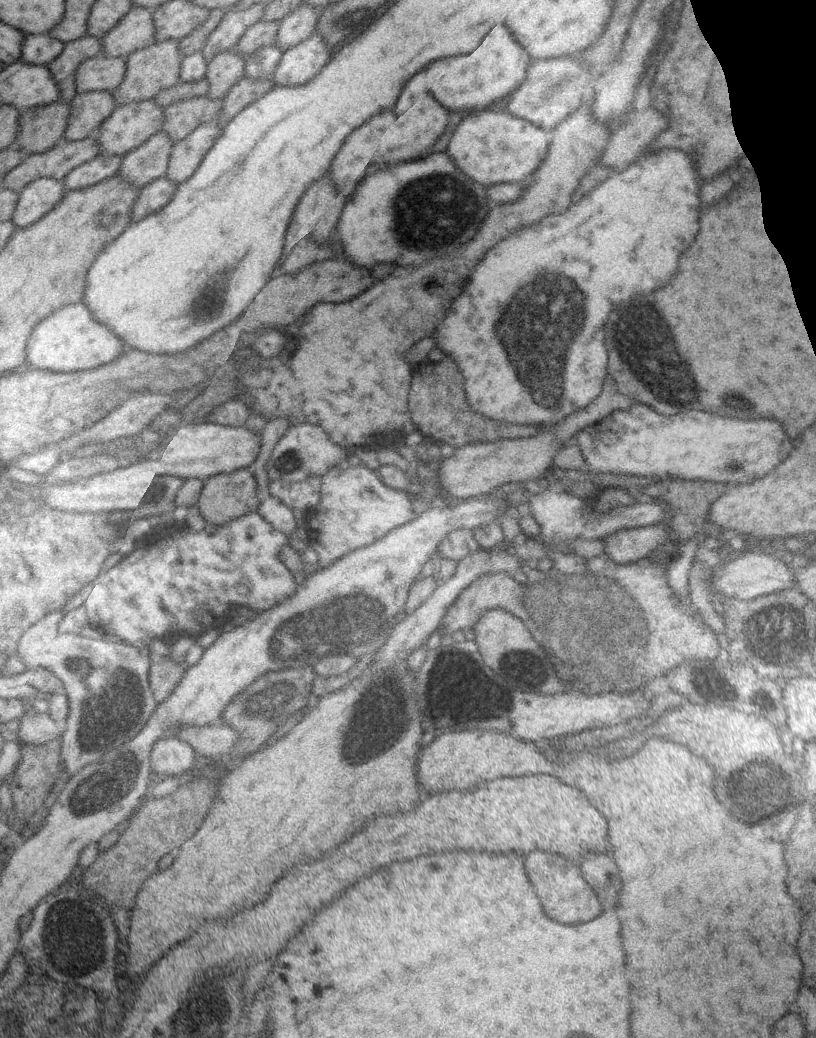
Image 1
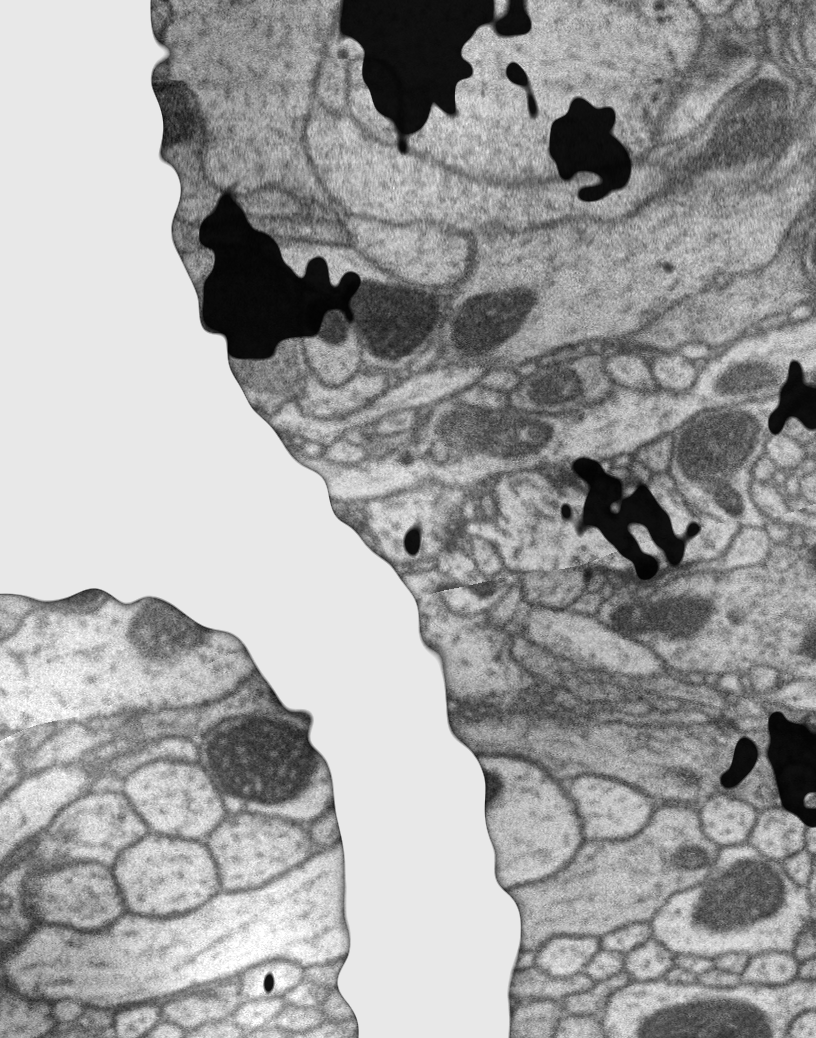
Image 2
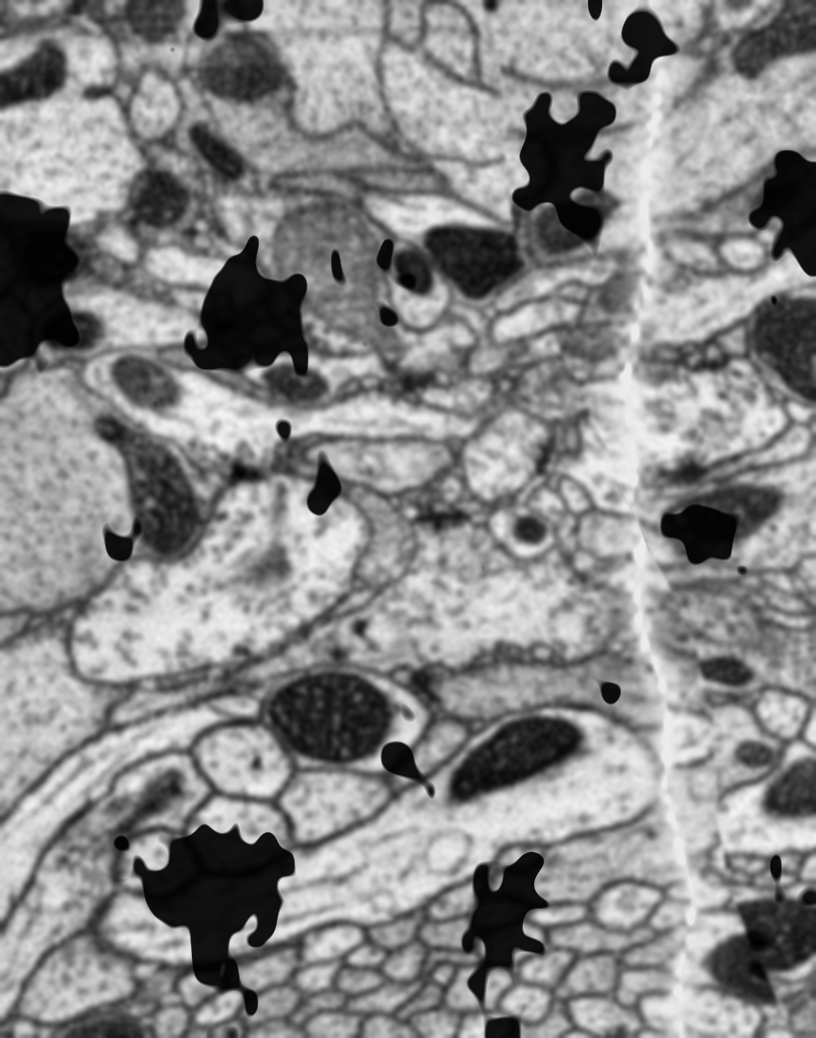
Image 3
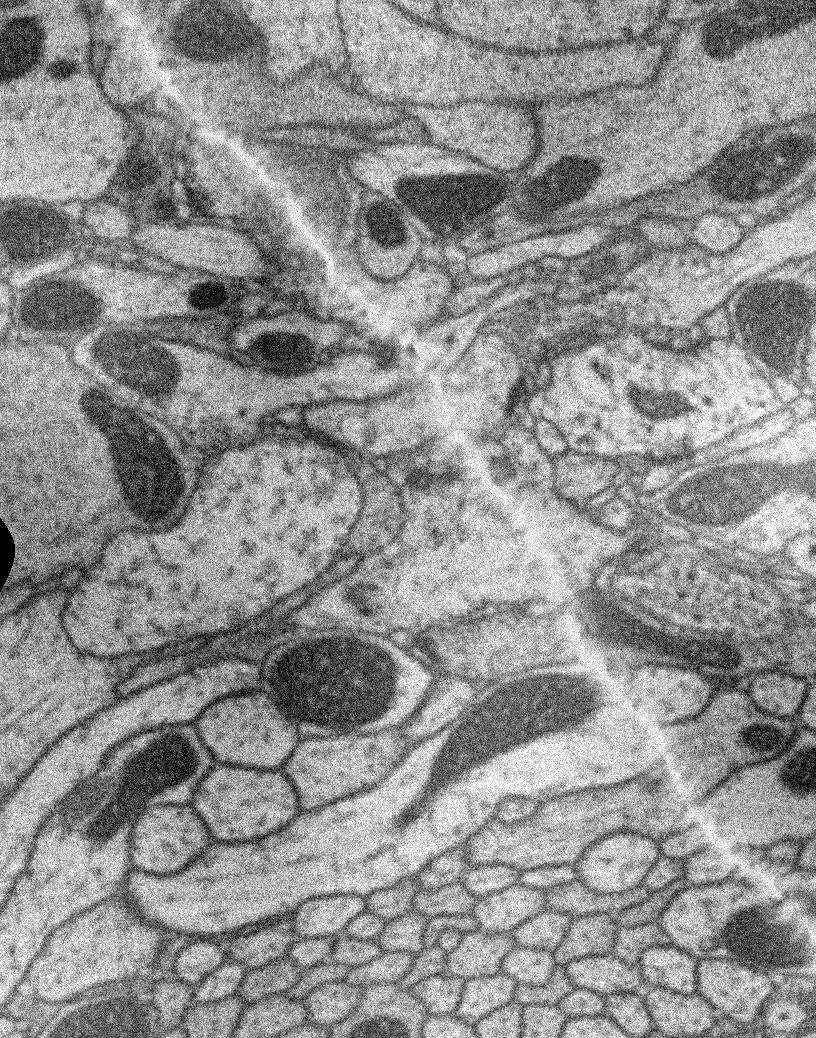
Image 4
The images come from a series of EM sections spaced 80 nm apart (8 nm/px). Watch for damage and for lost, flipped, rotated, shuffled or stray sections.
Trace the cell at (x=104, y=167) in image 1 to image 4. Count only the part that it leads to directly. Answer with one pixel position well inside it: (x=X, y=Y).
(x=545, y=877)

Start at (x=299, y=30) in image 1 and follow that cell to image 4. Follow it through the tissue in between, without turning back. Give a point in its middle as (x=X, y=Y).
(x=306, y=953)

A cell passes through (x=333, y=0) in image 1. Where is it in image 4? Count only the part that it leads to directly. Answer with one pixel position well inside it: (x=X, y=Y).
(x=278, y=977)

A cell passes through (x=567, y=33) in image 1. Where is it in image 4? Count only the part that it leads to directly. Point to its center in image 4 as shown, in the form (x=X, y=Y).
(x=166, y=838)

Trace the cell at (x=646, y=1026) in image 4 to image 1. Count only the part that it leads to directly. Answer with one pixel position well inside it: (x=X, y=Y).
(x=4, y=43)

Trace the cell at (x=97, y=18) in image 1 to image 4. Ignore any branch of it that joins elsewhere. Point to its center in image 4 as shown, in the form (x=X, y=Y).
(x=505, y=1025)

